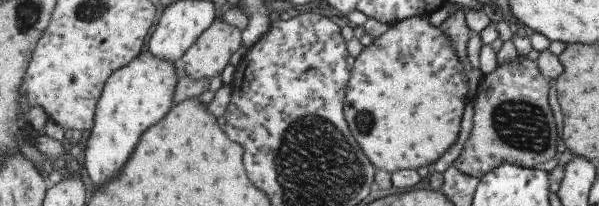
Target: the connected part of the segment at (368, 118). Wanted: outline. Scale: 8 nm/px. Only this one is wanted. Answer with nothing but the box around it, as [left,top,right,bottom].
[343,16,467,172]

